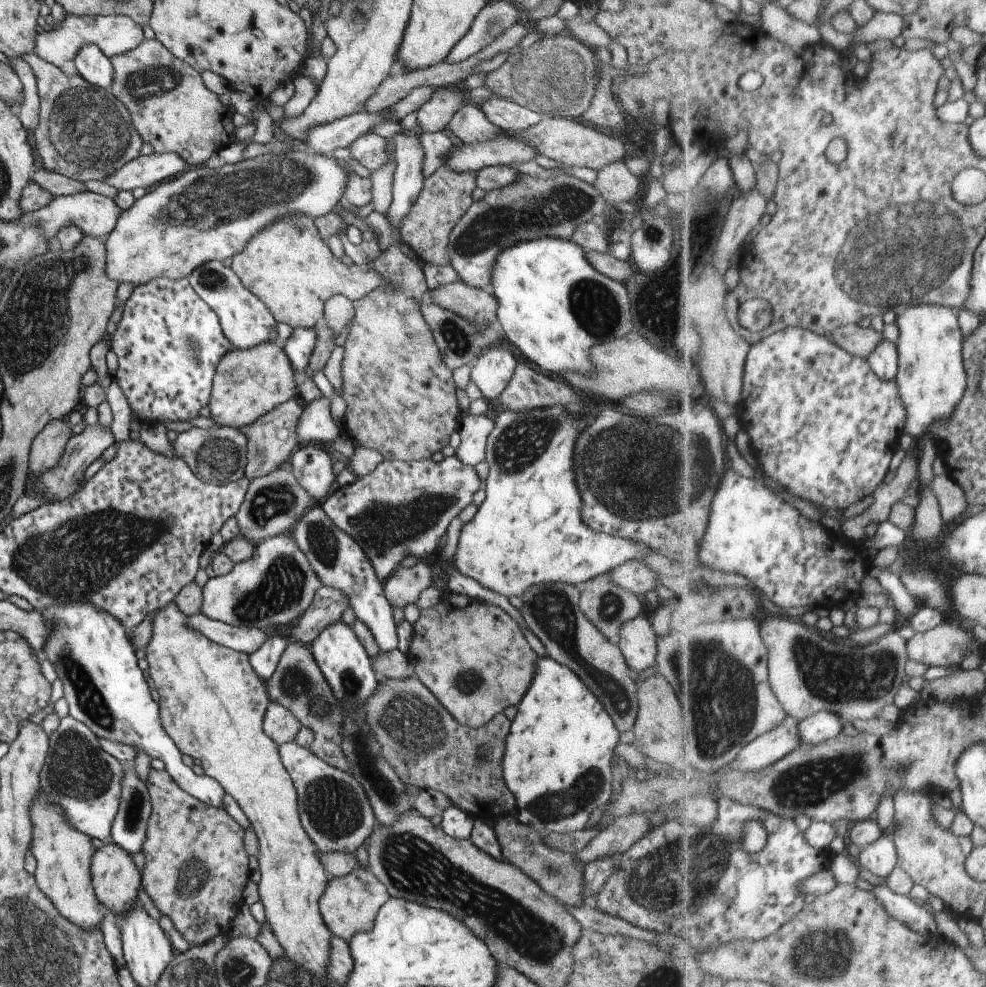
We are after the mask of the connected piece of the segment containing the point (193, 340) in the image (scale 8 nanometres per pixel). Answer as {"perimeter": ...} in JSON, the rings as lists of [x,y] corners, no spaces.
{"perimeter":[[[157,278],[149,280],[149,283],[134,286],[133,292],[131,292],[129,298],[125,300],[125,303],[123,303],[121,318],[118,320],[116,330],[110,336],[110,350],[115,353],[118,363],[112,380],[123,392],[127,404],[129,404],[129,408],[131,408],[132,415],[137,417],[140,422],[146,422],[147,424],[161,424],[163,422],[187,421],[189,418],[195,418],[195,416],[198,416],[197,412],[199,412],[199,410],[204,406],[207,406],[215,366],[217,366],[217,362],[221,360],[221,356],[224,356],[230,349],[232,349],[232,346],[227,340],[225,340],[225,336],[223,336],[221,328],[219,328],[215,314],[213,314],[211,309],[197,297],[197,294],[193,292],[186,278],[177,278],[176,280]]]}

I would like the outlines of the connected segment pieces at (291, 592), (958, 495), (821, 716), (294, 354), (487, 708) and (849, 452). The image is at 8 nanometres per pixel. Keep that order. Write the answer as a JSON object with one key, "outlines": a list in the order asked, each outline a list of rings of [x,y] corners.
{"outlines":[[[[275,534],[253,546],[249,560],[237,562],[225,575],[214,576],[202,588],[200,614],[230,626],[273,630],[299,618],[309,608],[321,580],[289,535]]],[[[948,473],[935,476],[935,480],[931,482],[931,490],[939,498],[943,518],[947,524],[956,522],[959,516],[963,518],[963,514],[969,510],[969,502],[963,488],[953,481]]],[[[819,712],[799,724],[801,746],[804,744],[821,744],[840,736],[845,728],[845,722],[839,714]]],[[[295,328],[280,344],[293,372],[305,370],[305,366],[307,366],[311,357],[315,338],[317,336],[315,336],[313,328]]],[[[444,595],[431,608],[420,610],[412,626],[411,643],[406,652],[414,675],[427,688],[447,713],[461,726],[479,727],[491,721],[509,706],[516,706],[533,680],[538,657],[529,648],[517,622],[496,605],[482,601],[455,601]]],[[[789,326],[753,344],[745,369],[745,396],[743,396],[743,405],[738,412],[738,419],[741,422],[740,427],[751,434],[751,451],[756,456],[758,465],[773,481],[778,481],[787,492],[799,499],[813,502],[817,506],[821,504],[825,509],[833,510],[835,508],[846,509],[851,504],[871,496],[877,490],[877,486],[883,483],[883,478],[889,472],[889,466],[891,466],[891,460],[893,460],[895,452],[900,449],[900,435],[904,433],[908,419],[908,413],[905,412],[904,401],[901,400],[900,389],[896,380],[881,380],[876,376],[867,359],[847,352],[845,348],[841,348],[833,340],[829,340],[827,335],[793,326]]]]}

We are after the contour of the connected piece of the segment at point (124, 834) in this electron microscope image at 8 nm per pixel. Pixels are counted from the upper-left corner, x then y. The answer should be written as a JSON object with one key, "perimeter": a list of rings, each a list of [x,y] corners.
{"perimeter":[[[132,764],[123,765],[119,804],[111,822],[110,837],[118,848],[132,855],[141,852],[152,807],[146,783],[135,776]]]}

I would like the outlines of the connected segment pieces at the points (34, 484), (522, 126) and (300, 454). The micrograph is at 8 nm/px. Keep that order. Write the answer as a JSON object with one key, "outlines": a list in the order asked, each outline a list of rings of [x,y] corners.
{"outlines":[[[[97,423],[93,426],[85,424],[83,430],[79,434],[74,434],[67,440],[65,450],[63,454],[61,454],[61,460],[59,460],[51,470],[39,472],[39,474],[35,474],[29,482],[26,482],[24,494],[29,497],[45,496],[47,500],[51,501],[68,498],[81,488],[81,480],[83,480],[85,468],[87,468],[91,462],[94,462],[103,450],[113,444],[114,439],[111,430],[107,428],[107,426],[100,427]]],[[[490,96],[479,105],[483,116],[497,128],[501,128],[506,136],[521,132],[536,124],[542,116],[515,104],[509,99]]],[[[315,444],[299,445],[290,455],[289,464],[291,474],[295,482],[301,486],[313,498],[313,502],[319,504],[329,493],[331,484],[335,477],[332,472],[332,459],[326,448],[317,448]]]]}

